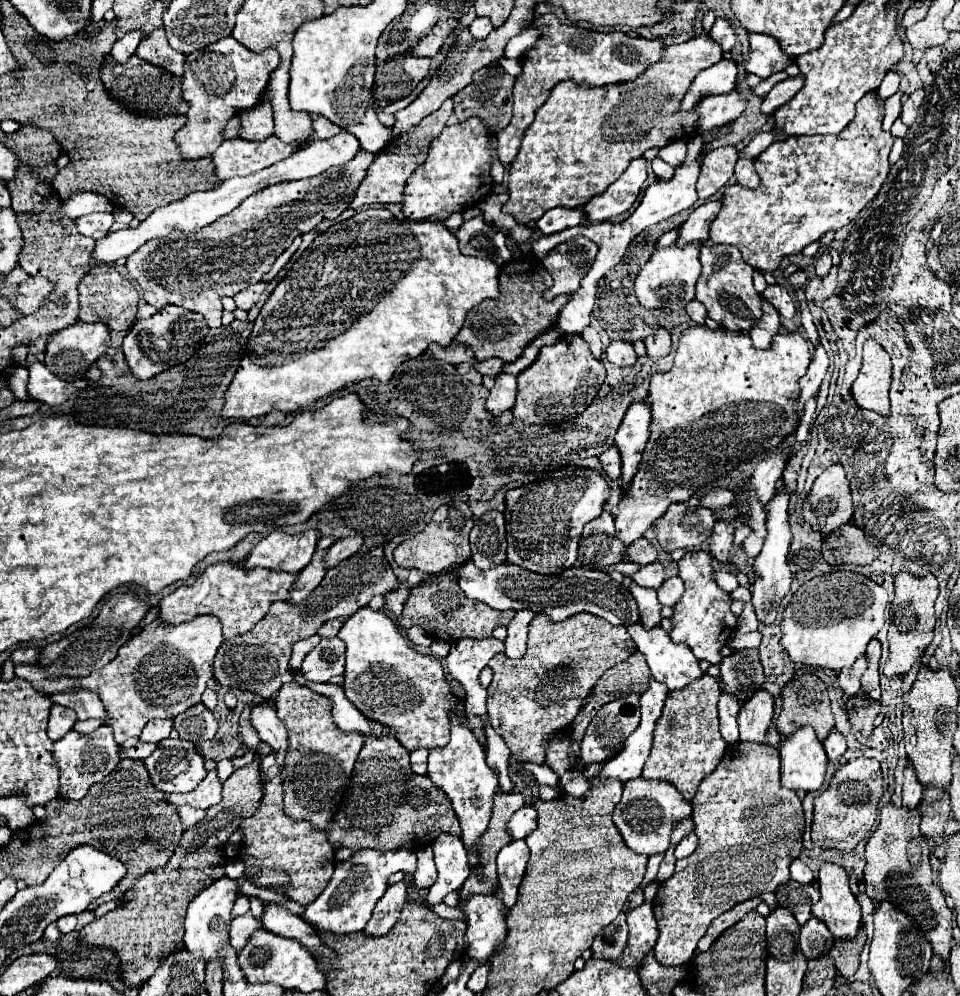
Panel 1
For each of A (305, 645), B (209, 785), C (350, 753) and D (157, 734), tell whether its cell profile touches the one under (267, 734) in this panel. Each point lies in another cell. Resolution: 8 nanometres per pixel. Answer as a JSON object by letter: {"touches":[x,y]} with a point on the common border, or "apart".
{"A":"apart","B":"apart","C":{"touches":[287,734]},"D":"apart"}

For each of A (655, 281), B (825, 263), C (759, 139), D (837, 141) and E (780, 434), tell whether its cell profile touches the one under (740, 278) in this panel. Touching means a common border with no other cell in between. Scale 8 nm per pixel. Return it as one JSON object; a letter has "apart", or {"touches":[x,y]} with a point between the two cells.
{"A":{"touches":[701,269]},"B":"apart","C":"apart","D":{"touches":[737,248]},"E":{"touches":[733,330]}}

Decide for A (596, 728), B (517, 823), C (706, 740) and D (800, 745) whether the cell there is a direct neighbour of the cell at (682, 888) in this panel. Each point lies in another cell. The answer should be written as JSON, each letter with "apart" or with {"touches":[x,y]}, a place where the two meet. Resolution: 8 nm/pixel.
{"A":"apart","B":"apart","C":{"touches":[711,772]},"D":{"touches":[779,774]}}

